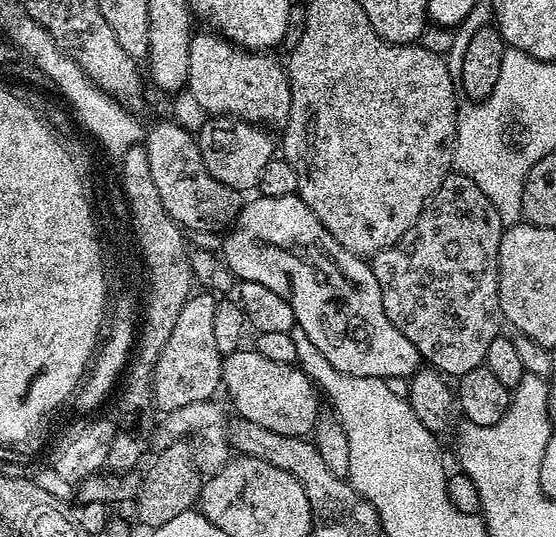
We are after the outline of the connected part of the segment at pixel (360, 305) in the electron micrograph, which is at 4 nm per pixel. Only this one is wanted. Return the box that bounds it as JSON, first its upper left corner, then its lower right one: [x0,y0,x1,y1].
[222,195,421,382]

